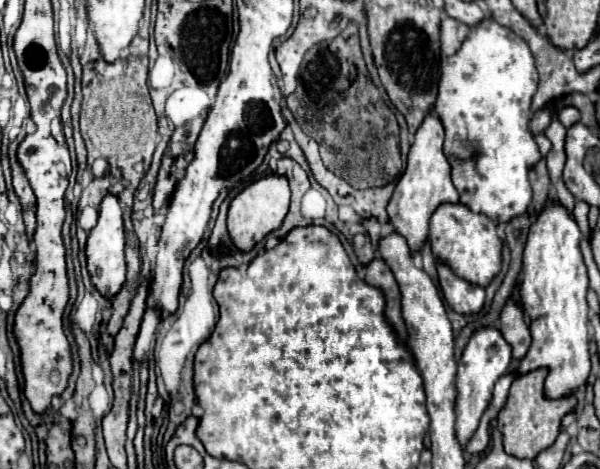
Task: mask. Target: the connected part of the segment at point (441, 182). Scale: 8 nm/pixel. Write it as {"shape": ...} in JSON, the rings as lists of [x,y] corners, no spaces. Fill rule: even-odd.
{"shape":[[[426,115],[424,123],[414,135],[414,143],[408,153],[406,171],[396,183],[396,189],[388,201],[388,217],[398,235],[402,235],[408,241],[408,247],[412,253],[420,251],[428,239],[428,221],[432,213],[442,203],[458,203],[458,191],[452,185],[450,179],[450,163],[446,161],[442,153],[442,141],[444,141],[444,129],[436,115]]]}

